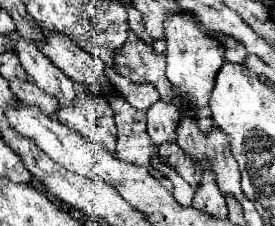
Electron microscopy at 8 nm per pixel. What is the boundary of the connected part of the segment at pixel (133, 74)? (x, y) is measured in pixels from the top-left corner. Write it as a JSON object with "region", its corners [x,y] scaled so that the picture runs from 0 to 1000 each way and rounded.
{"region":[[[480,133],[465,142],[465,301],[429,301],[429,319],[495,372],[560,372],[600,456],[633,425],[629,381],[604,341],[596,248],[567,239],[553,204],[516,195]]]}

